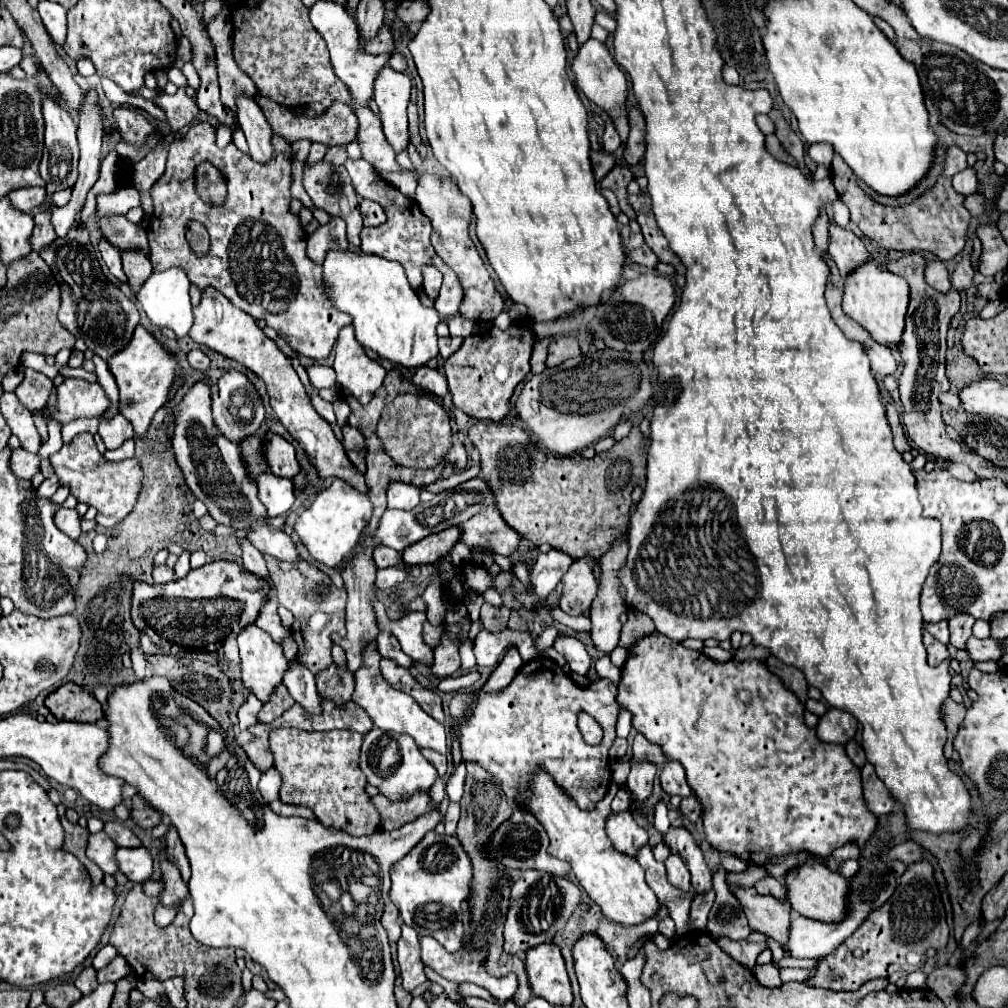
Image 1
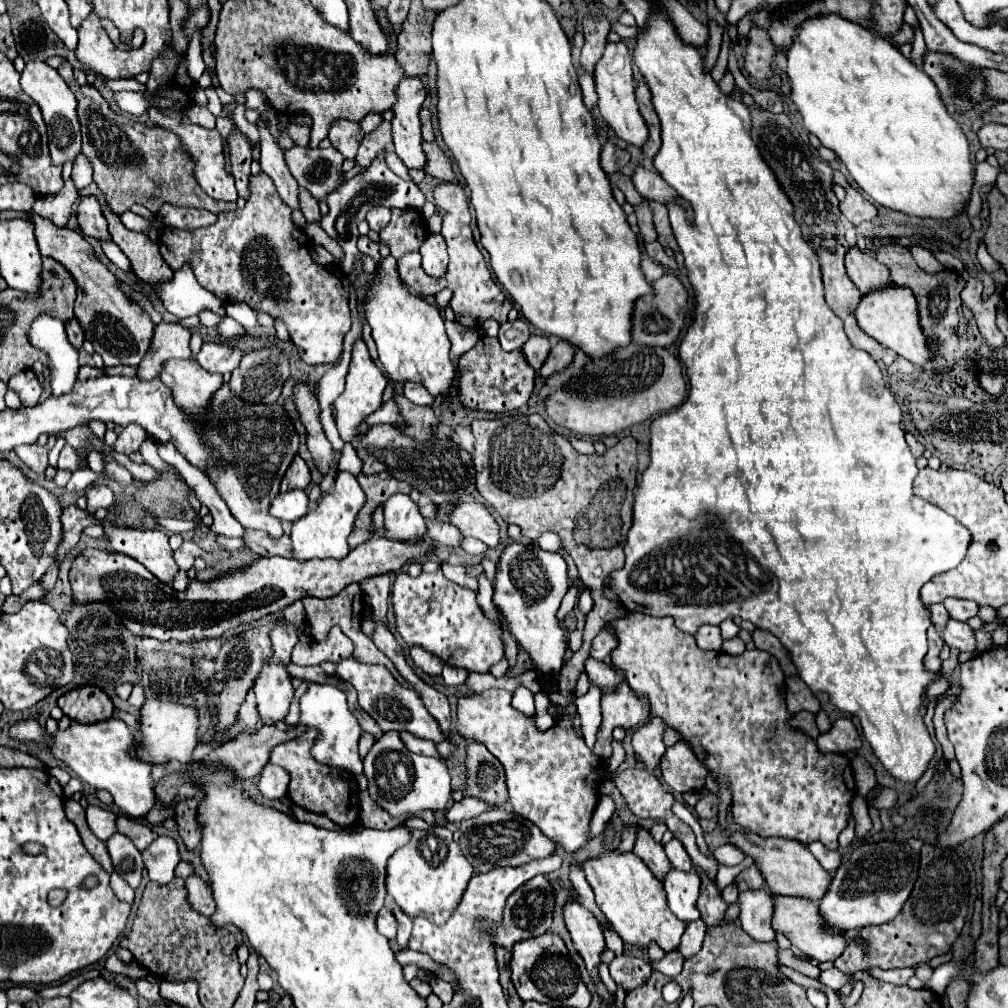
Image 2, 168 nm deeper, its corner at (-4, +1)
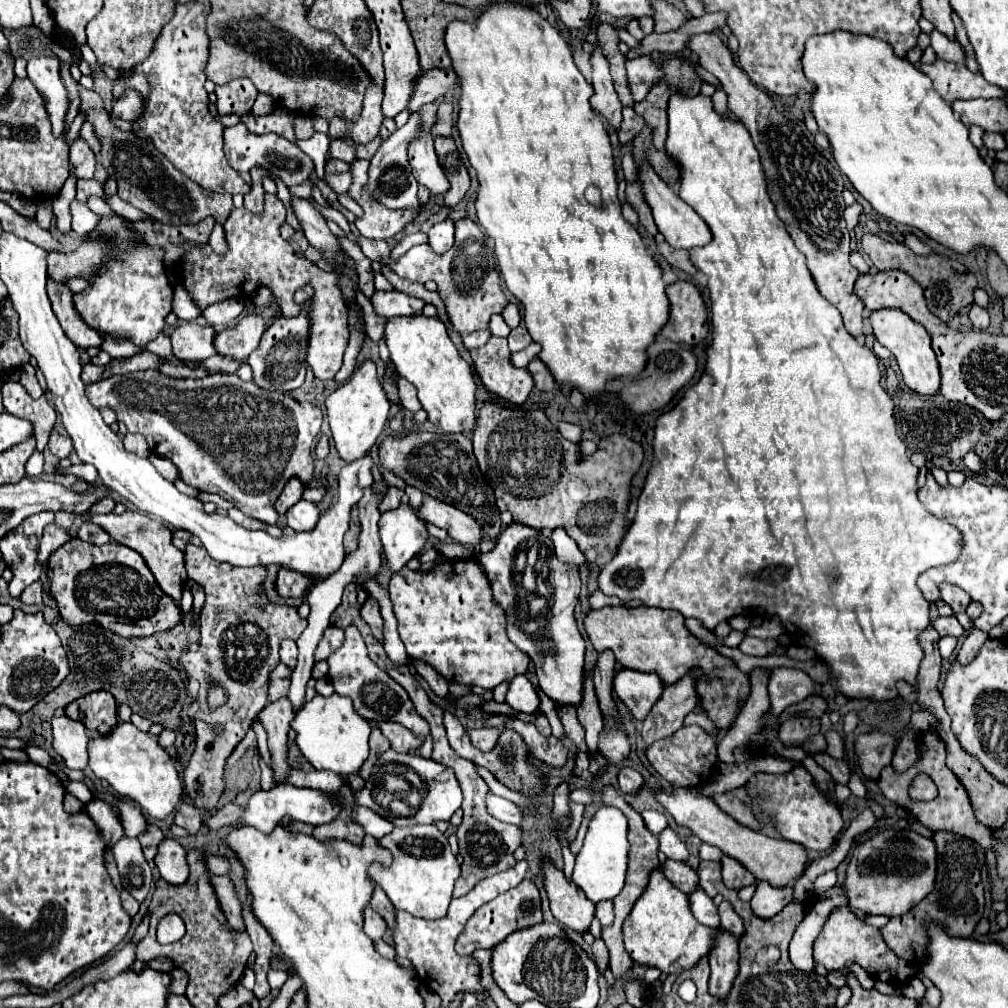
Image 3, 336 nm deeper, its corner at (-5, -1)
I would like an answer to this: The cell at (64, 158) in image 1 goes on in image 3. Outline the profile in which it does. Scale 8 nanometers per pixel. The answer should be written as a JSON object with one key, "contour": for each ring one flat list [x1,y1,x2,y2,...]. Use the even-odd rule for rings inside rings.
{"contour":[[48,56,30,58,28,78,36,86,36,90,42,94,44,108,52,122,54,138,62,138,64,128,66,128,66,114,70,108,70,98,60,76,60,60,48,58]]}

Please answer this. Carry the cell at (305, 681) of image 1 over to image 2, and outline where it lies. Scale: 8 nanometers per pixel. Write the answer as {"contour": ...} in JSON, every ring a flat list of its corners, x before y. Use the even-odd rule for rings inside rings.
{"contour":[[311,684,309,690,305,692,305,696,301,698,301,718,299,718,301,726,307,726,307,730,315,728,317,730,317,738,311,746,311,756,321,762,327,764,331,768,339,768,347,774,361,774,363,772,363,762,359,758,357,752,357,744,359,738,363,734,357,718,349,712,347,708,347,696,345,692,341,692,335,686,325,686,325,684]]}

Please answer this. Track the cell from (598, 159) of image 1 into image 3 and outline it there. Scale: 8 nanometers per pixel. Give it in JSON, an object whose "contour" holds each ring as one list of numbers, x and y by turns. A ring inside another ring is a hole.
{"contour":[[632,106,622,108,622,116,624,116,624,120,618,130,618,140,620,140,620,144,626,144,644,128,644,120,634,112]]}

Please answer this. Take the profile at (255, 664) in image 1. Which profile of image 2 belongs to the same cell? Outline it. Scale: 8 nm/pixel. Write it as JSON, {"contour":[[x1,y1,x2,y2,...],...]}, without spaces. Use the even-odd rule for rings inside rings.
{"contour":[[269,662,257,678,253,692,257,696,257,710,263,724,273,726,275,722,285,720,293,698,293,686,283,664]]}

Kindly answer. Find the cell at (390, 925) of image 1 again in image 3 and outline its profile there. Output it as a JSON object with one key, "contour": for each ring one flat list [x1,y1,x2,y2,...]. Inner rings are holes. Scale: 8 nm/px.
{"contour":[[366,908,364,910,364,930,366,930,366,934,372,940,378,940,378,938,384,936,384,932,388,930,388,926,386,926,386,920,378,912]]}

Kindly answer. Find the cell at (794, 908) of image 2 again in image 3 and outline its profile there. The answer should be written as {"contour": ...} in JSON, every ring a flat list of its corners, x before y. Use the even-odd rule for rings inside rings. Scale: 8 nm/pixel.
{"contour":[[840,906,834,908,822,926,822,932,814,940,814,960,828,970,840,970,848,960,860,964,870,976,882,982,906,982,912,976,912,966,898,958,884,942,882,934,874,926,866,926,858,916,848,908]]}

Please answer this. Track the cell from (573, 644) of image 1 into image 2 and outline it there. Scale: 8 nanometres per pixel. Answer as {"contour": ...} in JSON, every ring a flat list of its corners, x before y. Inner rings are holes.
{"contour":[[587,658,585,670,587,670,589,680,593,680,601,688,603,686,605,688,617,688,619,684,625,682,625,676,617,668,607,666,605,662,599,662,599,660,593,660,593,658]]}

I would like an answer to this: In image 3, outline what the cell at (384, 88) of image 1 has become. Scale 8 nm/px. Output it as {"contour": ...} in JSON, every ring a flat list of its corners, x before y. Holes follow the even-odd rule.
{"contour":[[422,134,422,138,414,138,414,142,410,142,408,158,410,158,412,174,418,180,418,184,426,186,432,194,444,194,450,188,438,164,430,134]]}

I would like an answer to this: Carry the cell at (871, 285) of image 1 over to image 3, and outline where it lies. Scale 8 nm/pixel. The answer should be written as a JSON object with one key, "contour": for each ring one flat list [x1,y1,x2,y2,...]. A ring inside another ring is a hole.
{"contour":[[890,308,872,312,868,320,870,320,870,326,874,330,876,340,894,354,894,358,900,366,904,384,918,394,926,394,926,396,936,394,940,390,940,372,938,372,936,354,930,346,930,334,926,334,924,326,918,326,918,322,908,318,906,312,890,310]]}

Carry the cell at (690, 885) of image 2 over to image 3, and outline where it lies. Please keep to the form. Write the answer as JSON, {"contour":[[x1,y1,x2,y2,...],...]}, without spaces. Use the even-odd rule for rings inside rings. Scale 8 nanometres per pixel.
{"contour":[[694,888,690,894,688,894,688,904,690,904,690,910,694,914,694,918,698,922,702,922,704,926,720,926,720,918,718,918,718,910,712,902,712,898,702,890,702,888]]}

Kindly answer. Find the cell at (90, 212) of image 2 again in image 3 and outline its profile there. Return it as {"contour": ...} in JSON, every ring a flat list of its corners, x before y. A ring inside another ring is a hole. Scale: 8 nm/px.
{"contour":[[78,180,78,186,76,186,76,200,86,204,90,196,102,196,104,190,102,190,102,184,96,182,96,180]]}

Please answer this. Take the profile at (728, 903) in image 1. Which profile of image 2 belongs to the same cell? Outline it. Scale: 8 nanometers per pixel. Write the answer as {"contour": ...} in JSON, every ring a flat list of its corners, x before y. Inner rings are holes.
{"contour":[[747,890,739,894,739,904,741,904,741,926,749,936,761,942,775,940,775,930,771,928,771,918,773,918,773,894,767,890]]}

